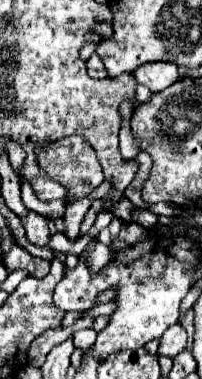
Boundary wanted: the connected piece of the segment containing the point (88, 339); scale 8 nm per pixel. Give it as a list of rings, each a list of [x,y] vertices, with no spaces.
[[[87,328],[87,330],[79,330],[79,332],[73,332],[73,344],[75,348],[79,348],[83,354],[89,352],[97,340],[97,332],[93,328]]]

